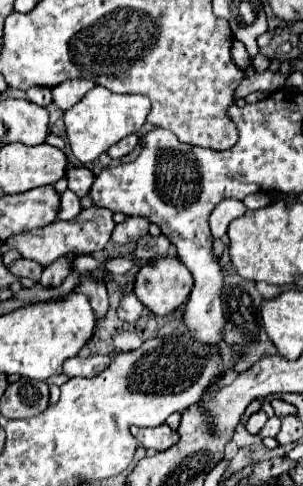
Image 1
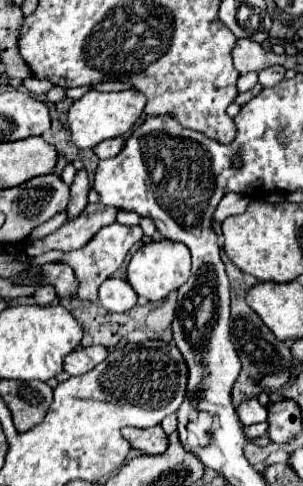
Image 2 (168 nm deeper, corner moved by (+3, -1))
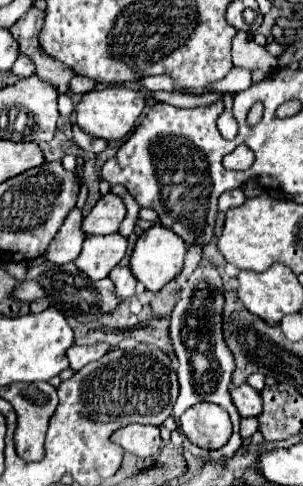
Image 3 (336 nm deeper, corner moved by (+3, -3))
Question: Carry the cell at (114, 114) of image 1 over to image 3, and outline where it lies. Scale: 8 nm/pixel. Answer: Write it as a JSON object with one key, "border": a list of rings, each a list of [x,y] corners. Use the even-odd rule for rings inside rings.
{"border":[[[97,88],[97,90],[85,92],[81,102],[77,104],[77,124],[91,136],[97,136],[103,140],[121,140],[133,130],[143,108],[145,108],[143,92],[131,90],[131,88]]]}

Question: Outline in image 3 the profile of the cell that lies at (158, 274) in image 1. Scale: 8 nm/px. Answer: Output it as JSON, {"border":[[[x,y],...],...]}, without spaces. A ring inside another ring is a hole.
{"border":[[[155,224],[137,238],[135,250],[131,254],[131,270],[147,290],[157,292],[183,270],[185,250],[187,250],[185,242],[181,238],[177,238],[173,230],[165,228],[163,224]]]}

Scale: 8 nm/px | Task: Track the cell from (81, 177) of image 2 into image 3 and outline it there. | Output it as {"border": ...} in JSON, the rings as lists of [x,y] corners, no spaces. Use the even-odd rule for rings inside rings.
{"border":[[[73,208],[73,212],[67,216],[67,220],[63,222],[61,230],[57,232],[57,236],[53,238],[53,242],[49,244],[45,258],[53,264],[67,264],[73,262],[79,252],[81,252],[81,244],[87,238],[85,232],[81,232],[81,210]]]}

